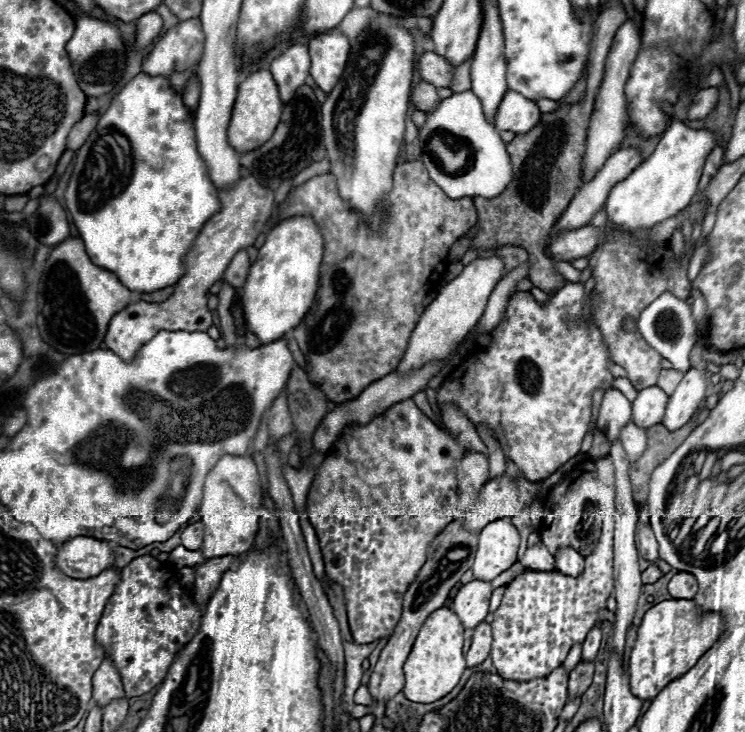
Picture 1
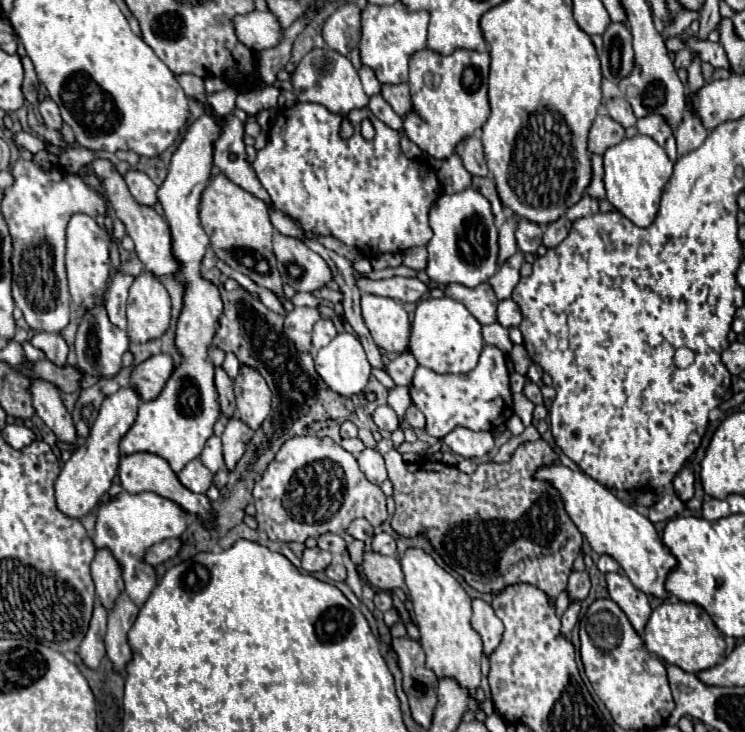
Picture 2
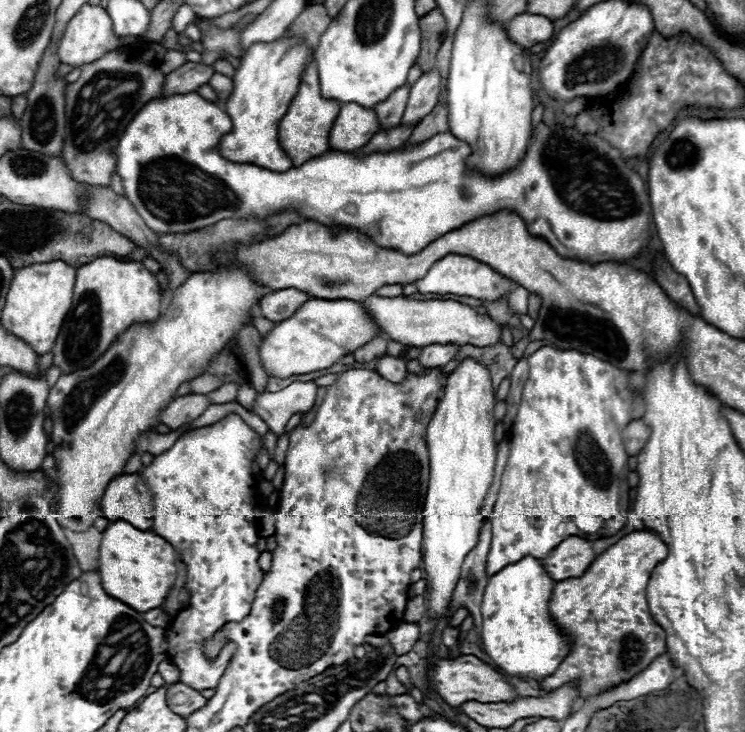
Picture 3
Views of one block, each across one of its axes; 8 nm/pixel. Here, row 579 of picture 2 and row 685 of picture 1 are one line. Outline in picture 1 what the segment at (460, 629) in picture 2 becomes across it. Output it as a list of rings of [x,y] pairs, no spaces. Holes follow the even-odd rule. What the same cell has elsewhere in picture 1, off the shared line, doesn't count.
[[[446,606],[434,610],[422,624],[416,642],[412,646],[412,652],[404,662],[404,674],[406,674],[406,686],[402,690],[404,696],[420,704],[428,704],[446,696],[458,684],[466,668],[462,646],[464,646],[464,626],[456,616],[456,612]]]

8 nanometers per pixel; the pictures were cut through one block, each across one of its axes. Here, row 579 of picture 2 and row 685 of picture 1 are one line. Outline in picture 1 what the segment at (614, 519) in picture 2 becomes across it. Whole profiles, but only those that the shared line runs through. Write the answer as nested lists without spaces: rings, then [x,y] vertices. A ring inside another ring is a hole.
[[[664,600],[652,606],[644,614],[636,642],[630,650],[630,692],[640,700],[656,698],[664,686],[684,676],[696,664],[720,632],[724,632],[724,620],[720,614],[704,614],[698,618],[692,600]]]

